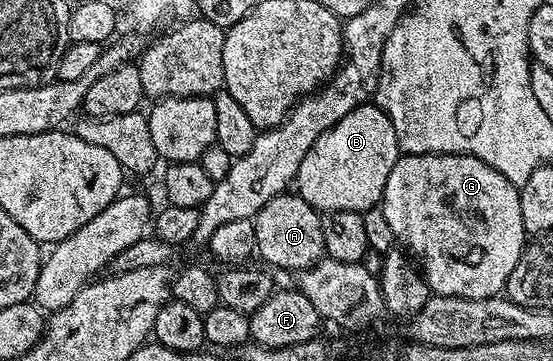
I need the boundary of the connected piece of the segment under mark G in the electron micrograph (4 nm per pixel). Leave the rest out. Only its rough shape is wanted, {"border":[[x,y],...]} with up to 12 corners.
{"border":[[467,153],[399,156],[380,207],[431,294],[499,296],[519,186]]}

